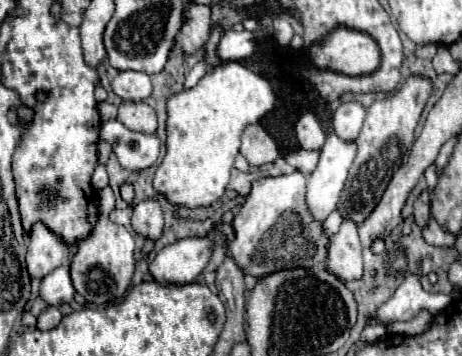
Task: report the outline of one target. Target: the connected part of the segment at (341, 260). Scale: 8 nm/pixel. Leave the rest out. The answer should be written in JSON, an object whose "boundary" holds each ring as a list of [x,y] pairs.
{"boundary":[[[345,219],[339,233],[333,235],[325,265],[343,281],[353,281],[361,277],[363,259],[361,259],[361,243],[355,221]]]}

